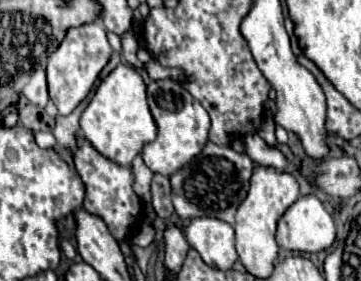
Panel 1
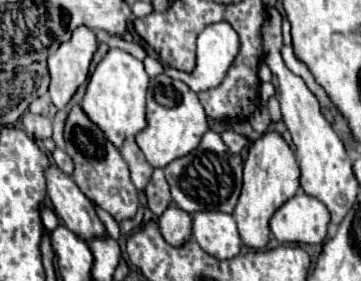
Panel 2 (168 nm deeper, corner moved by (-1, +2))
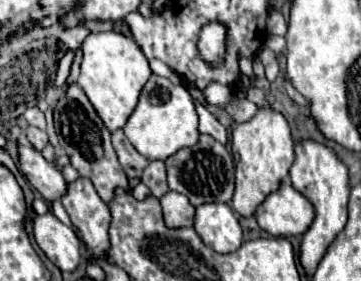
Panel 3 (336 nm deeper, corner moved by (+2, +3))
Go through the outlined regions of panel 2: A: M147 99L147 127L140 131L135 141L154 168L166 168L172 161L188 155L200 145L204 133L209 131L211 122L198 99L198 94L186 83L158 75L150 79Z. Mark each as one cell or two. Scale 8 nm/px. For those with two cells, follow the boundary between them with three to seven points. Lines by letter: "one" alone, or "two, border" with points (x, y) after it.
A: one

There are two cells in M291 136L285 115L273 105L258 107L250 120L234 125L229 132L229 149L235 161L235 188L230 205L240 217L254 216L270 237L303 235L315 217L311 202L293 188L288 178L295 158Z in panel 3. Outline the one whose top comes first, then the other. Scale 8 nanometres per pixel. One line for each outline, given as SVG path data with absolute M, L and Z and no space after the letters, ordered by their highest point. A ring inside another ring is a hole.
M273 105L268 108L258 107L256 114L247 122L234 125L229 132L229 149L235 161L235 188L230 205L240 217L254 216L255 209L264 202L267 194L279 189L279 186L288 177L295 154L294 141L291 129L283 113L278 112Z
M288 177L281 182L279 189L267 194L254 212L257 224L270 237L303 235L314 217L313 205L293 188Z

